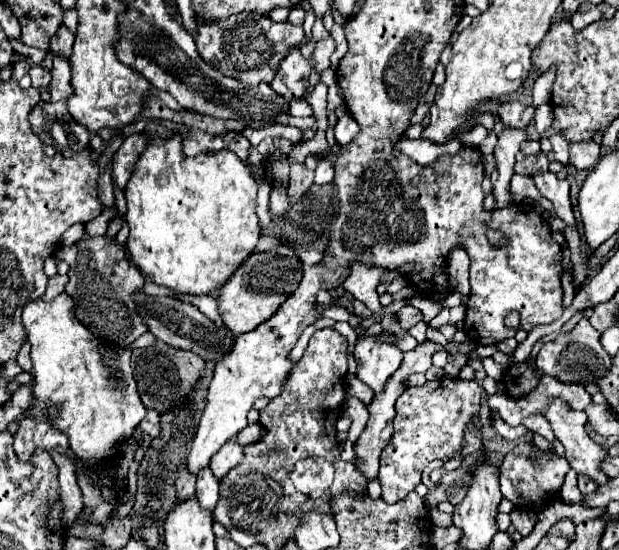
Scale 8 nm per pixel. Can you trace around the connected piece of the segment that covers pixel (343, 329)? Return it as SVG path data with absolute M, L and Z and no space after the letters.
M336 322L334 328L348 338L348 342L350 342L350 344L348 344L348 358L352 358L352 348L354 348L354 342L356 342L356 332L350 328L348 322Z

